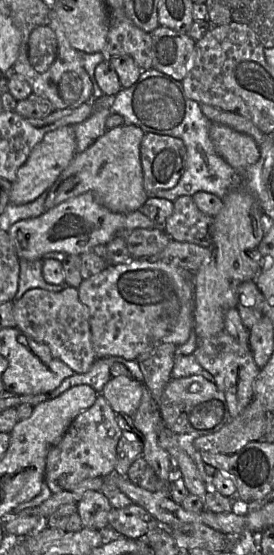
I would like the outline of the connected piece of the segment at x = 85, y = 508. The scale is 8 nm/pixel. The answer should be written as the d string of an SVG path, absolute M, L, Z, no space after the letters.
M88 490L77 503L77 512L83 527L105 530L108 526L108 514L112 506L100 491Z

